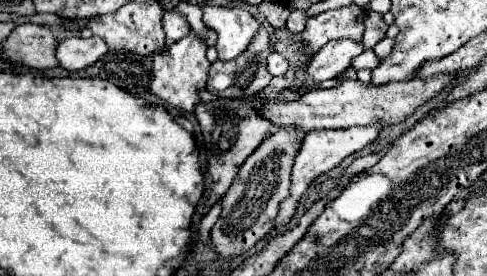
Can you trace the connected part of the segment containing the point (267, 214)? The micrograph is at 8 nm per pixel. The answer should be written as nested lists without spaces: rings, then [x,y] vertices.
[[[277,128],[271,136],[267,136],[259,148],[245,160],[239,168],[229,192],[223,198],[223,210],[211,228],[211,242],[219,256],[229,258],[247,252],[255,246],[263,236],[267,236],[273,228],[273,220],[277,218],[279,206],[289,196],[291,184],[291,168],[297,152],[303,144],[303,132],[299,128]]]

